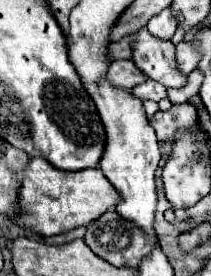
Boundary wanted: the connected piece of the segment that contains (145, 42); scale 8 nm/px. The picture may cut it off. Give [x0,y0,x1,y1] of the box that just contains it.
[132,28,186,88]

